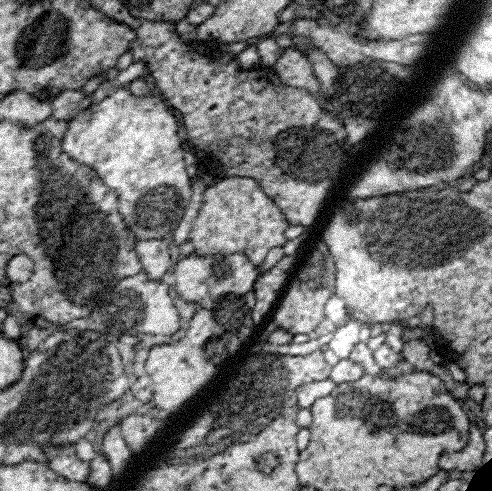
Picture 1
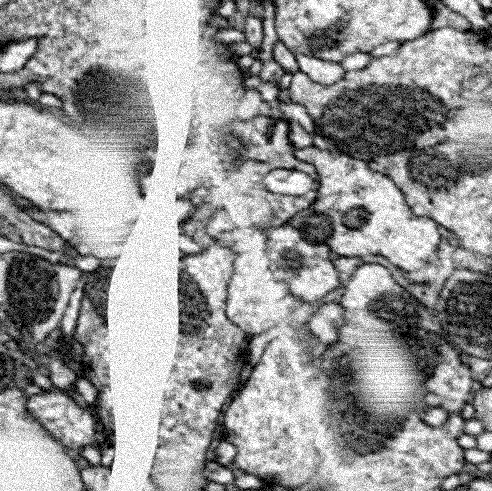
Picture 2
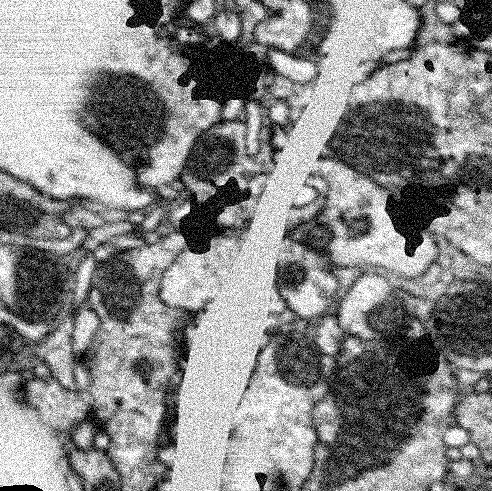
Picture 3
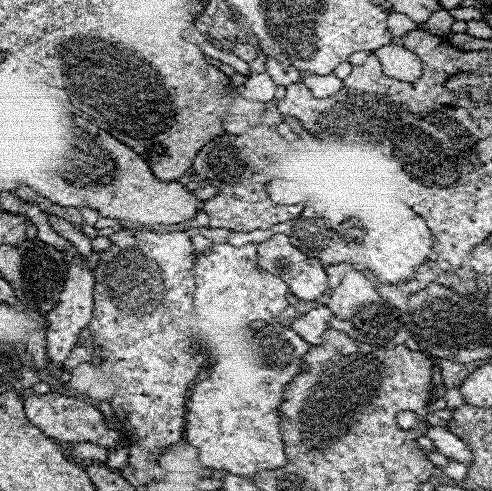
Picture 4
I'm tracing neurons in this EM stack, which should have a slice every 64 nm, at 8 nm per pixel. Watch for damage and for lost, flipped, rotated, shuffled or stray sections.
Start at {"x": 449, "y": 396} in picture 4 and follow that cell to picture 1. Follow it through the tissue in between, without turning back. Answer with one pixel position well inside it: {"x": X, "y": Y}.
{"x": 10, "y": 330}

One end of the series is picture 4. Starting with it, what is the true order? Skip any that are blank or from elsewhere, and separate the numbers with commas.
4, 1, 2, 3

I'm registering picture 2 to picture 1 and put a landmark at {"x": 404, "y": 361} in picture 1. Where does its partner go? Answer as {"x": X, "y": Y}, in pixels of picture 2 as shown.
{"x": 249, "y": 20}

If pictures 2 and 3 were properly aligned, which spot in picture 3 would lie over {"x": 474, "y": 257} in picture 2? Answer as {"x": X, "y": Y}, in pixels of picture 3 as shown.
{"x": 472, "y": 270}

